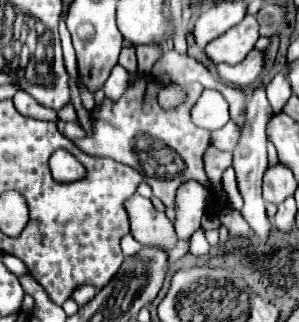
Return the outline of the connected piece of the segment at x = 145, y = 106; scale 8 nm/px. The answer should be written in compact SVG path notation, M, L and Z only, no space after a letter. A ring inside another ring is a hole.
M138 74L130 80L128 88L118 100L104 98L102 104L96 104L90 112L90 132L84 136L84 152L112 158L120 164L140 170L154 196L160 198L166 206L174 206L178 186L190 178L206 184L210 192L206 204L214 206L214 196L202 168L202 154L210 144L210 132L196 128L190 120L190 108L204 88L200 84L184 84L184 100L176 108L164 110L158 104L158 92L166 86L166 82L154 76Z

